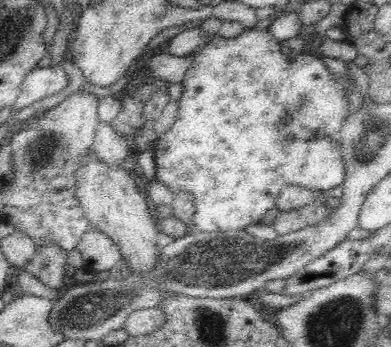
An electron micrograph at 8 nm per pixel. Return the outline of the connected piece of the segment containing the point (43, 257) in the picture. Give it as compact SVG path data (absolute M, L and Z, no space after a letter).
M45 245L23 266L25 272L39 278L45 286L55 288L58 292L64 289L67 253L59 245Z

